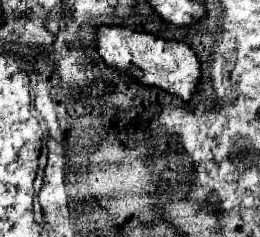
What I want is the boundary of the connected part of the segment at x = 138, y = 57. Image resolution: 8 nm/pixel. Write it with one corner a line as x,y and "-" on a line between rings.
104,26
98,30
98,50
108,66
134,74
134,78
142,84
158,86
182,98
184,102
188,102
196,94
196,86
200,82
200,58
184,42
168,42
152,34
132,32
128,28

